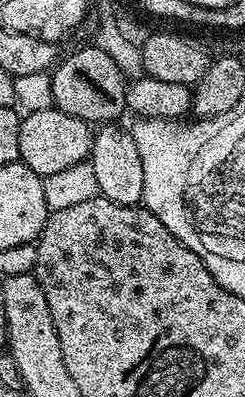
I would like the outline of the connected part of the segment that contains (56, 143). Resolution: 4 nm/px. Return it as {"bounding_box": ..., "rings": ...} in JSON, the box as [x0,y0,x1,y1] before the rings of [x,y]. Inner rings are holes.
{"bounding_box":[18,108,94,179],"rings":[[[55,108],[27,111],[21,117],[18,128],[20,161],[43,179],[85,161],[92,153],[93,141],[94,130],[89,123]]]}

